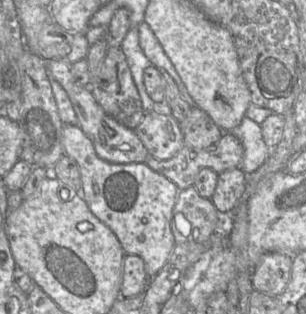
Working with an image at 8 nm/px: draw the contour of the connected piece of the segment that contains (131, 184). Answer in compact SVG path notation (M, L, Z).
M63 124L61 139L63 155L77 162L82 181L81 196L91 212L114 232L126 254L143 259L148 277L154 278L176 244L171 219L180 191L177 185L145 163L115 164L101 159L78 125Z

